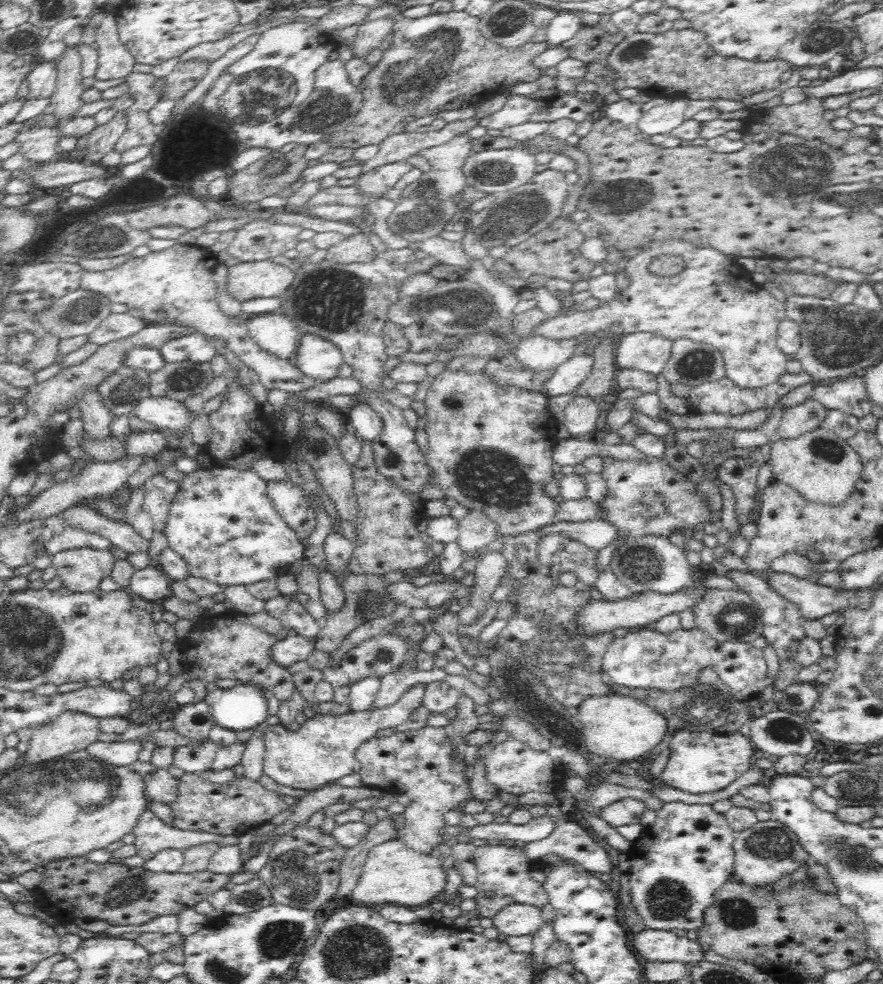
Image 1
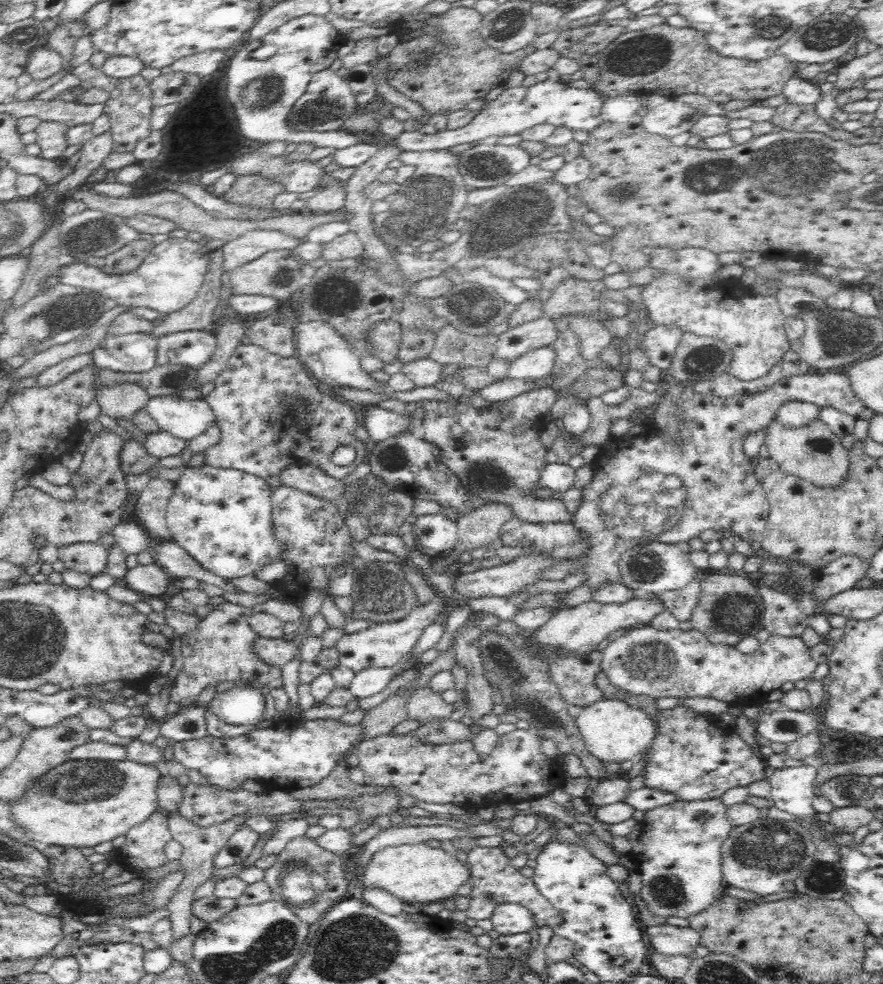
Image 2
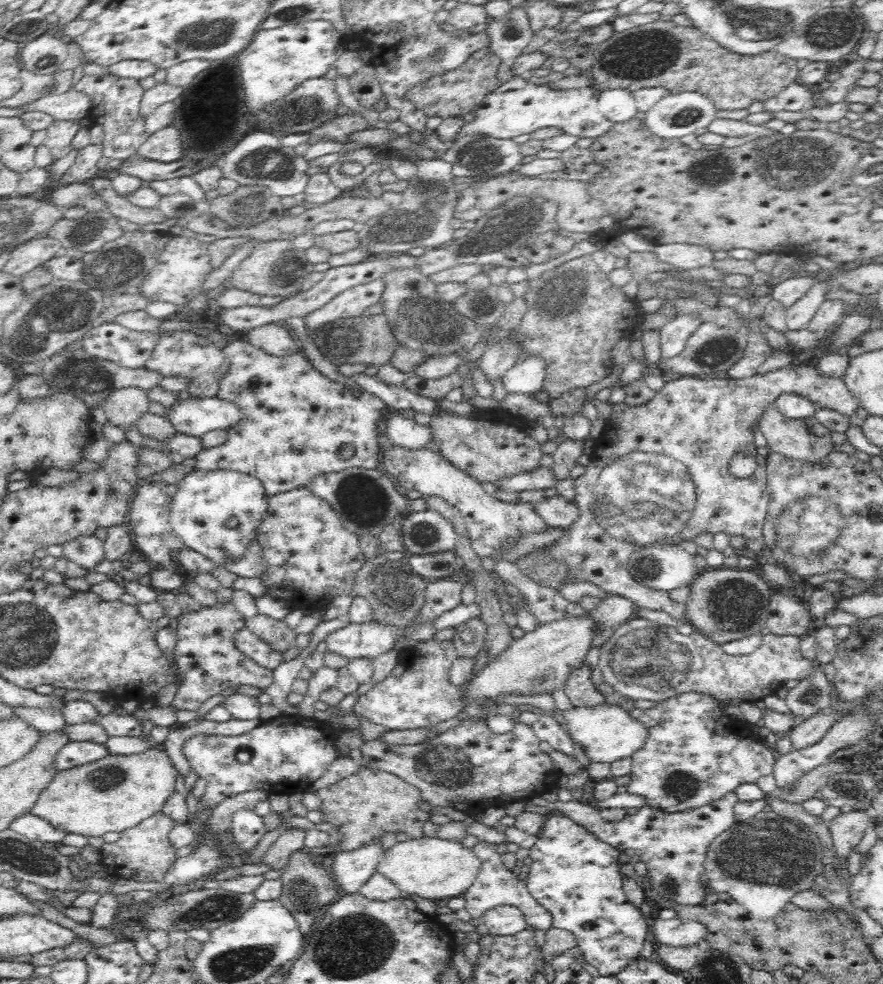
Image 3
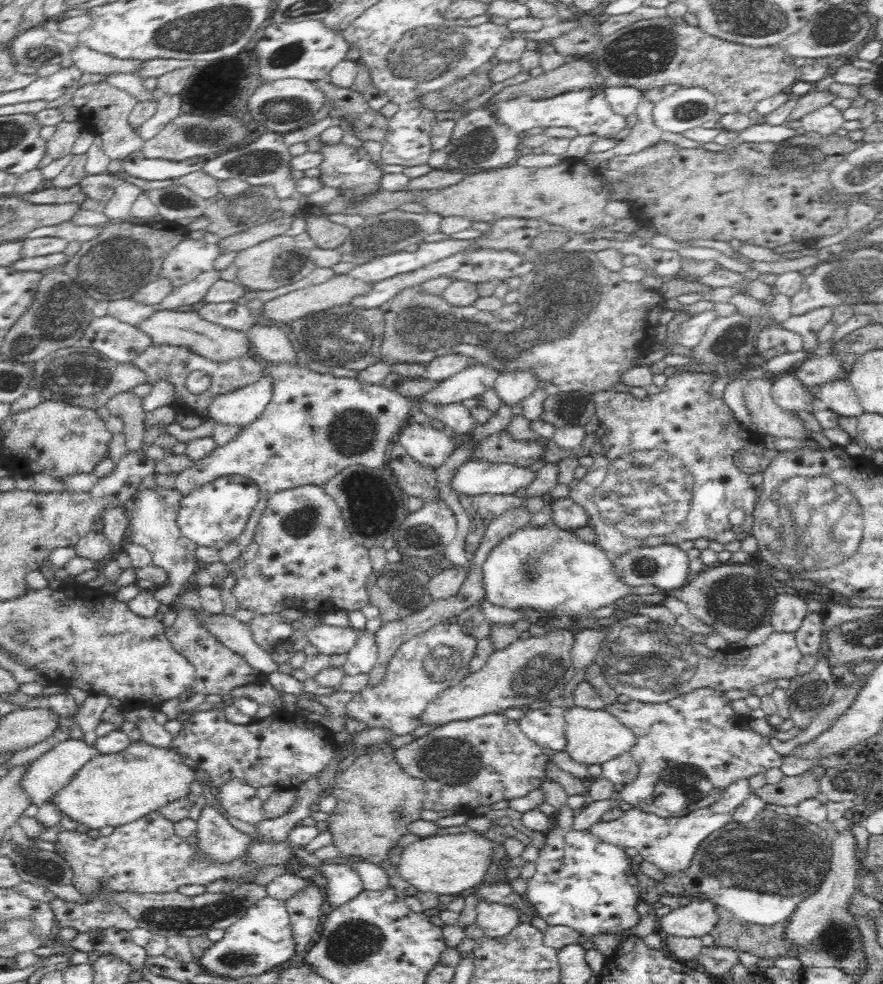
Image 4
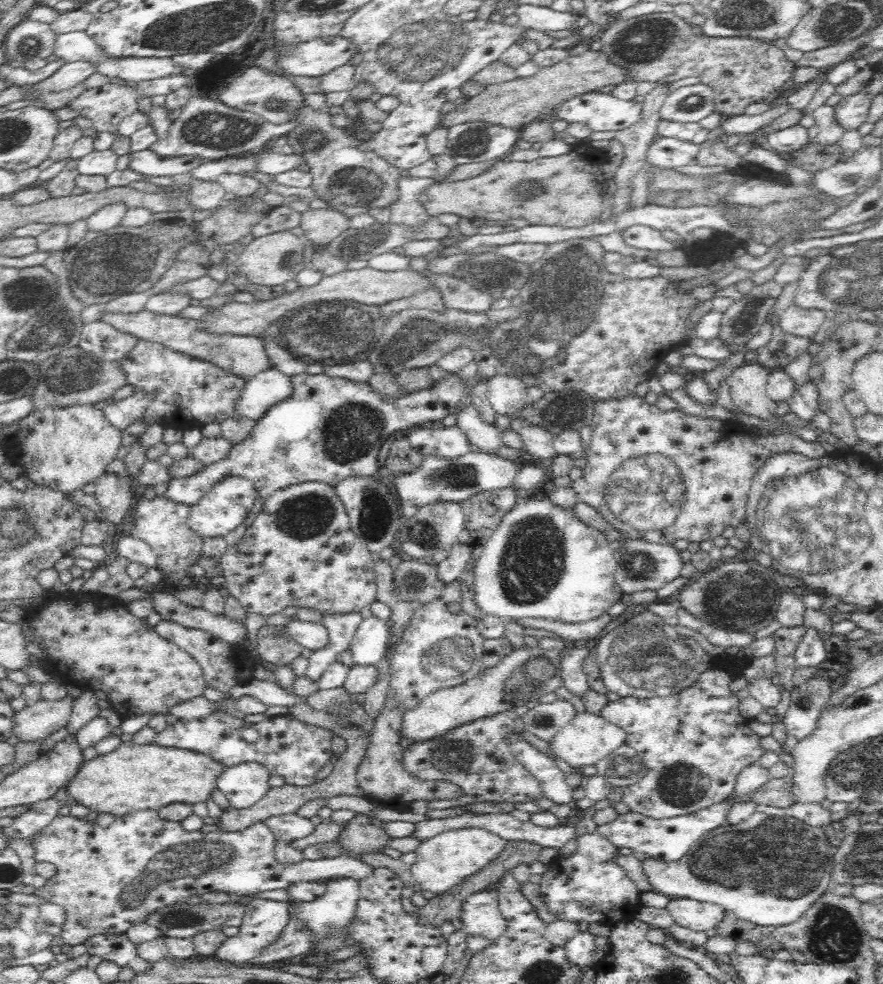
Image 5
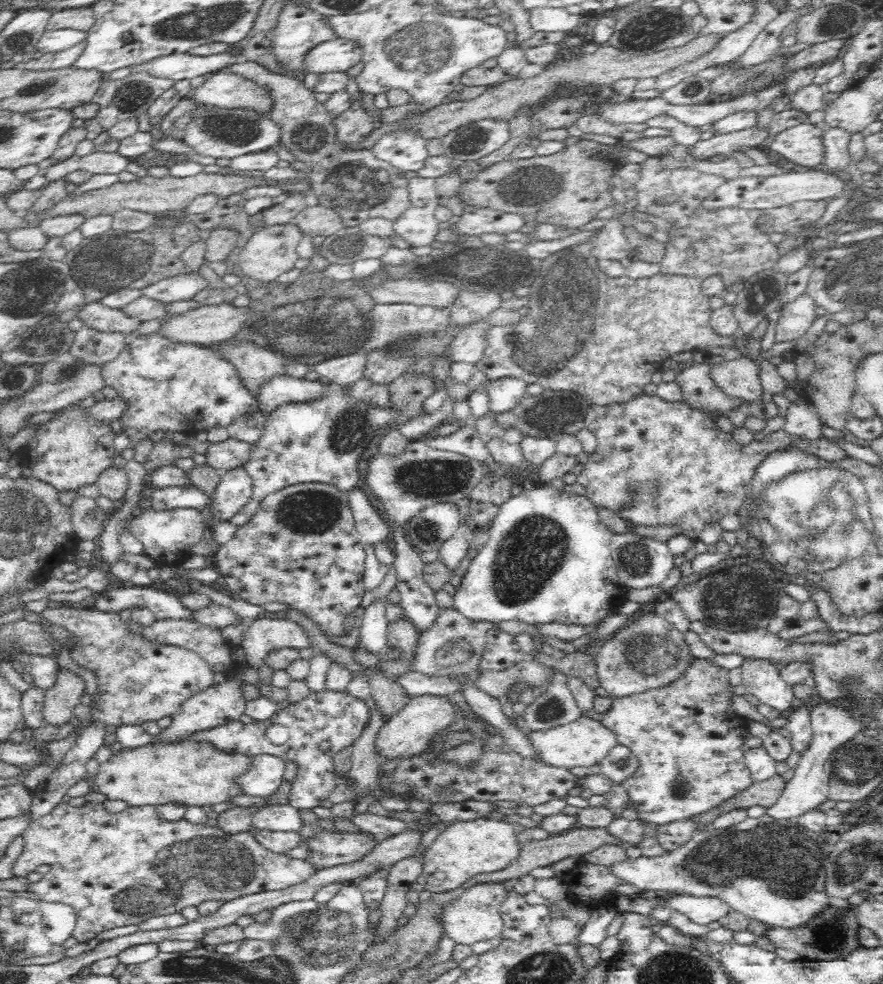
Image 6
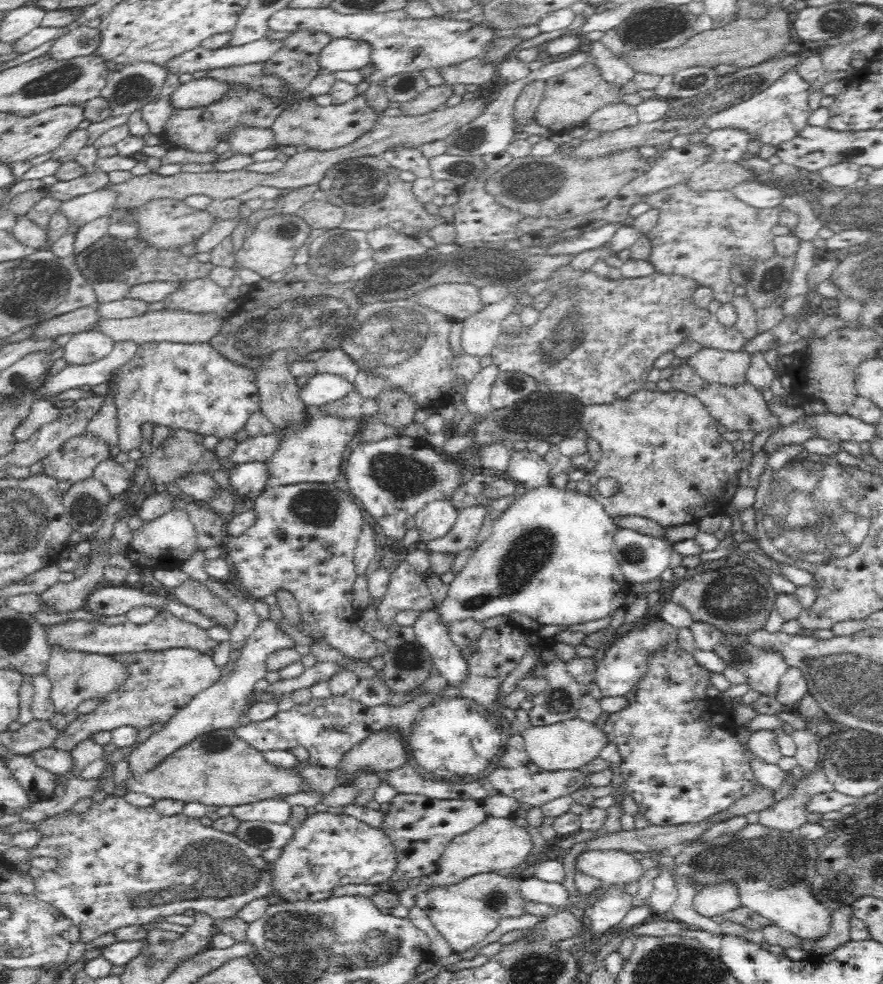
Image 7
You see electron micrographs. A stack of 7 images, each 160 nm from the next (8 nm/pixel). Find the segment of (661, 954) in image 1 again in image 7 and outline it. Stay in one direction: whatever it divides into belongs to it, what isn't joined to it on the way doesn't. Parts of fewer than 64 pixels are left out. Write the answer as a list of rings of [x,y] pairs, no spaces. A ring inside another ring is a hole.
[[[718,883],[717,885],[698,888],[692,898],[692,909],[696,913],[711,919],[740,907],[736,885]]]

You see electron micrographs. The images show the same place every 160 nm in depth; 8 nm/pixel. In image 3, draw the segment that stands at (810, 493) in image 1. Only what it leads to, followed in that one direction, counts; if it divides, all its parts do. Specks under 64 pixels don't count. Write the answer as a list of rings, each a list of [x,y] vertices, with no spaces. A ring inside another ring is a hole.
[[[776,406],[768,407],[763,412],[758,426],[766,437],[770,451],[809,465],[826,458],[826,455],[834,450],[834,445],[836,444],[832,439],[832,435],[830,435],[831,430],[813,416],[799,419],[786,418],[778,411]]]

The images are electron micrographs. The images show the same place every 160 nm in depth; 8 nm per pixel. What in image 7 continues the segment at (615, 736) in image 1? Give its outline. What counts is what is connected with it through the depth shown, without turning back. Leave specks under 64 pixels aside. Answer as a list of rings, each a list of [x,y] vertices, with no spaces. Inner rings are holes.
[[[579,716],[548,726],[531,726],[522,734],[526,752],[532,762],[542,770],[576,770],[598,758],[602,749],[610,743],[607,734],[594,722],[582,720]]]

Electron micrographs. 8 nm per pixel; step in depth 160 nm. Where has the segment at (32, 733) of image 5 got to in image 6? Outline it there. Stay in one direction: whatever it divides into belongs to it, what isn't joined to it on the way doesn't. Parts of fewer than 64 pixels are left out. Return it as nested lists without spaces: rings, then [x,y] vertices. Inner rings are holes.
[[[59,670],[54,686],[45,690],[42,700],[42,724],[62,726],[73,718],[80,696],[85,694],[84,681],[78,675]]]

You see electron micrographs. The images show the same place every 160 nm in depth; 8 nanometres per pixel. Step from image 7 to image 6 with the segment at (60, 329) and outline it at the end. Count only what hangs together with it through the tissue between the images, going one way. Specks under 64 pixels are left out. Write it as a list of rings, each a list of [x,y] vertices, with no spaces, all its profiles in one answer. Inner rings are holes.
[[[101,301],[86,304],[80,312],[78,319],[82,319],[88,328],[99,331],[120,332],[131,334],[144,322],[138,318],[124,315],[120,310],[110,309],[101,304]]]

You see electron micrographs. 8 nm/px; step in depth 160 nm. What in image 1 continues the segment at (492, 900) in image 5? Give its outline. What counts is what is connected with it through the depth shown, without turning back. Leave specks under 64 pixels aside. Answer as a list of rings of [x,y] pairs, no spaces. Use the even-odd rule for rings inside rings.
[[[514,903],[502,907],[492,918],[493,925],[509,937],[532,936],[543,922],[541,909],[531,904]]]

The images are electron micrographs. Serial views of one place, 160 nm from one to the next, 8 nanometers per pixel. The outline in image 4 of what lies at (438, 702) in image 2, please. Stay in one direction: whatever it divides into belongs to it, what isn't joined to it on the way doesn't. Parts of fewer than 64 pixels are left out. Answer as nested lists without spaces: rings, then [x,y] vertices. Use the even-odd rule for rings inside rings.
[[[447,619],[440,624],[436,623],[426,634],[416,636],[402,644],[394,657],[390,658],[384,678],[374,687],[366,686],[366,689],[353,693],[351,701],[347,704],[347,716],[351,716],[369,728],[387,728],[395,735],[404,736],[410,734],[422,726],[421,716],[429,702],[432,702],[443,690],[456,686],[470,674],[468,666],[474,655],[477,641],[460,631],[458,623],[449,623]]]

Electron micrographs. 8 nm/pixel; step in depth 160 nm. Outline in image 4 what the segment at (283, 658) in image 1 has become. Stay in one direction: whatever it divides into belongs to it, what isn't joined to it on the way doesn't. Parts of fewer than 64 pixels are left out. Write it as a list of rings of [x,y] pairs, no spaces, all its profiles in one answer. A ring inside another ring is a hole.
[[[224,614],[200,615],[199,620],[223,646],[234,650],[234,653],[245,659],[252,668],[265,675],[278,670],[279,664],[254,641],[249,623]]]

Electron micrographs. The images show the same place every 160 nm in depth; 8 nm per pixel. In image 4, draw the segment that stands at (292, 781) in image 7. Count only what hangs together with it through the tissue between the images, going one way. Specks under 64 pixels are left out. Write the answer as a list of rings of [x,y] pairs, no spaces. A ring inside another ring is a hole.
[[[140,739],[116,754],[98,754],[92,757],[66,784],[54,790],[46,802],[56,805],[62,816],[66,815],[74,822],[84,824],[92,830],[103,826],[116,828],[154,811],[159,811],[164,818],[175,823],[188,816],[191,804],[184,797],[189,793],[190,783],[199,778],[198,770],[173,748],[154,747]]]

